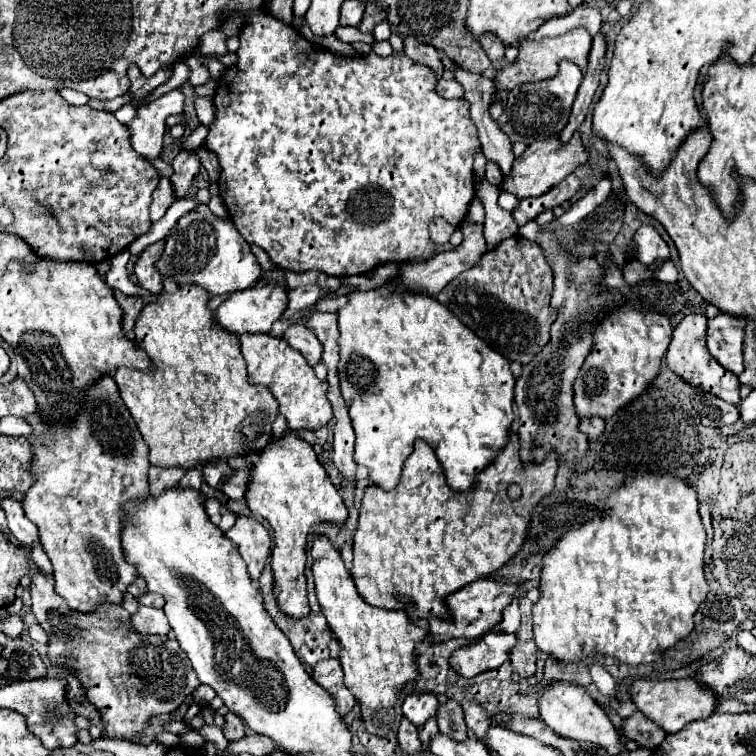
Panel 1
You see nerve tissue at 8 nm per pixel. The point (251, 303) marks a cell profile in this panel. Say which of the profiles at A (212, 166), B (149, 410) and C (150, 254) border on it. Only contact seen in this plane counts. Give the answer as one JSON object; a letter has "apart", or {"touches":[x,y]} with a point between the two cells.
{"A":"apart","B":{"touches":[223,328]},"C":"apart"}

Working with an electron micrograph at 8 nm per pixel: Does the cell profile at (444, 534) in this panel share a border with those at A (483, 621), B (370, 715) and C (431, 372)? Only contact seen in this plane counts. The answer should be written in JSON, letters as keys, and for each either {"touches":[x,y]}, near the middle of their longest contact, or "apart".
{"A":{"touches":[455,592]},"B":{"touches":[375,606]},"C":{"touches":[441,466]}}

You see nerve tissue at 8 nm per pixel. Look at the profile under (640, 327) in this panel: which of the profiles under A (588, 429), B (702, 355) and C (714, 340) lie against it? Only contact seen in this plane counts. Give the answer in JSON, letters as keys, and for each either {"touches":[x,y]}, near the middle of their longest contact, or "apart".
{"A":{"touches":[594,416]},"B":{"touches":[669,343]},"C":"apart"}

